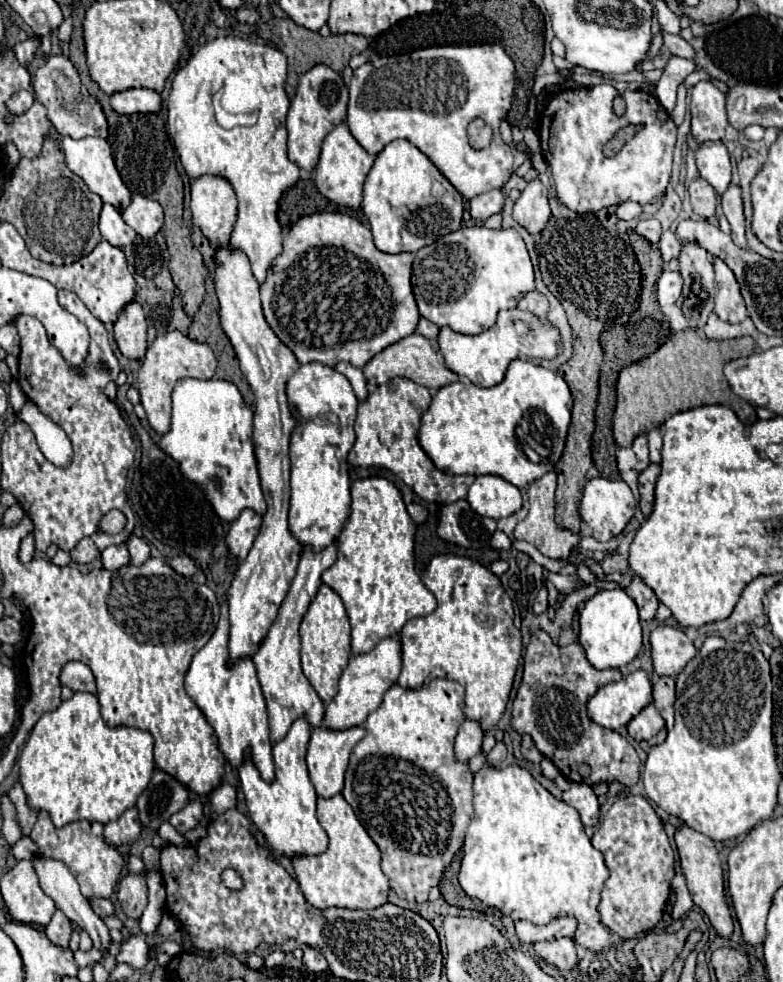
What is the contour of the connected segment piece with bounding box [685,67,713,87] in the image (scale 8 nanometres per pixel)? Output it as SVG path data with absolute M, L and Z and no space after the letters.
M697 67L697 69L695 69L695 71L685 79L685 85L687 85L687 87L693 87L695 83L699 83L699 81L707 81L707 79L709 79L709 81L713 81L713 77L711 77L705 69Z

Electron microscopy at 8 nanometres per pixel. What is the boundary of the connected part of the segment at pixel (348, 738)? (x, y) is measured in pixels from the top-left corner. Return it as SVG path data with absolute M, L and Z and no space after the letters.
M353 727L345 731L333 731L333 729L313 729L309 749L307 749L307 767L309 767L309 777L311 783L317 791L317 797L321 799L331 799L343 791L343 779L345 779L345 769L349 763L349 755L353 747L363 739L365 729L363 727Z

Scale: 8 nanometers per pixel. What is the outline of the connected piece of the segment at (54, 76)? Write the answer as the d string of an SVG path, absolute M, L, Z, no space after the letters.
M53 55L41 65L33 77L33 91L35 99L47 109L47 119L55 127L55 131L61 137L71 137L71 139L83 139L89 135L97 135L107 139L109 127L107 127L107 117L95 97L91 97L85 89L85 85L79 79L77 69L73 67L71 59L65 55Z

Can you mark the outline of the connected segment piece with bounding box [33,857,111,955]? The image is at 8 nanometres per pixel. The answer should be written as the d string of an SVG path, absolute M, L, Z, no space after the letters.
M33 857L33 865L35 865L35 871L39 875L39 883L41 883L41 889L45 891L45 895L49 895L57 909L61 909L75 925L79 925L83 931L89 933L91 941L93 941L93 947L99 949L103 955L109 955L109 945L111 945L111 937L109 937L109 931L107 931L107 925L103 923L103 919L99 919L93 909L89 907L89 901L81 895L79 891L79 885L75 881L75 877L71 875L71 871L61 863L61 861L53 861L53 859L39 859L39 857Z

